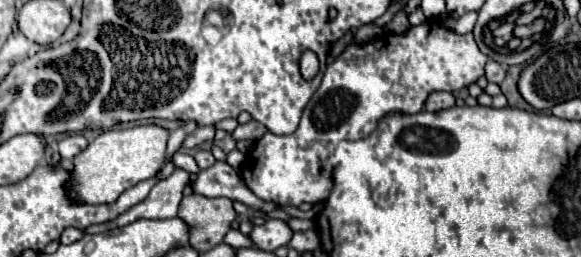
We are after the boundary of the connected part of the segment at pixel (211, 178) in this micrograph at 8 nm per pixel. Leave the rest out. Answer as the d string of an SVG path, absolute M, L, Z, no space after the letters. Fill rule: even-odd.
M216 161L210 169L200 171L196 181L192 181L194 193L200 193L204 197L228 197L232 201L242 201L250 209L262 209L264 213L270 213L276 209L274 203L260 201L242 181L236 169L232 169L226 161Z

